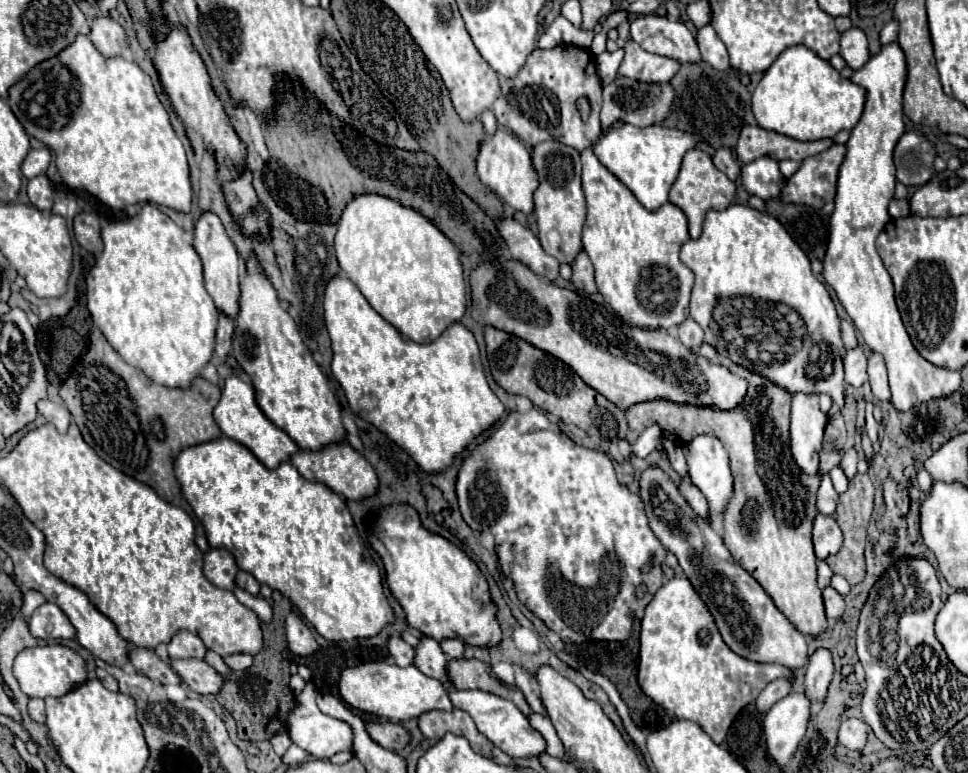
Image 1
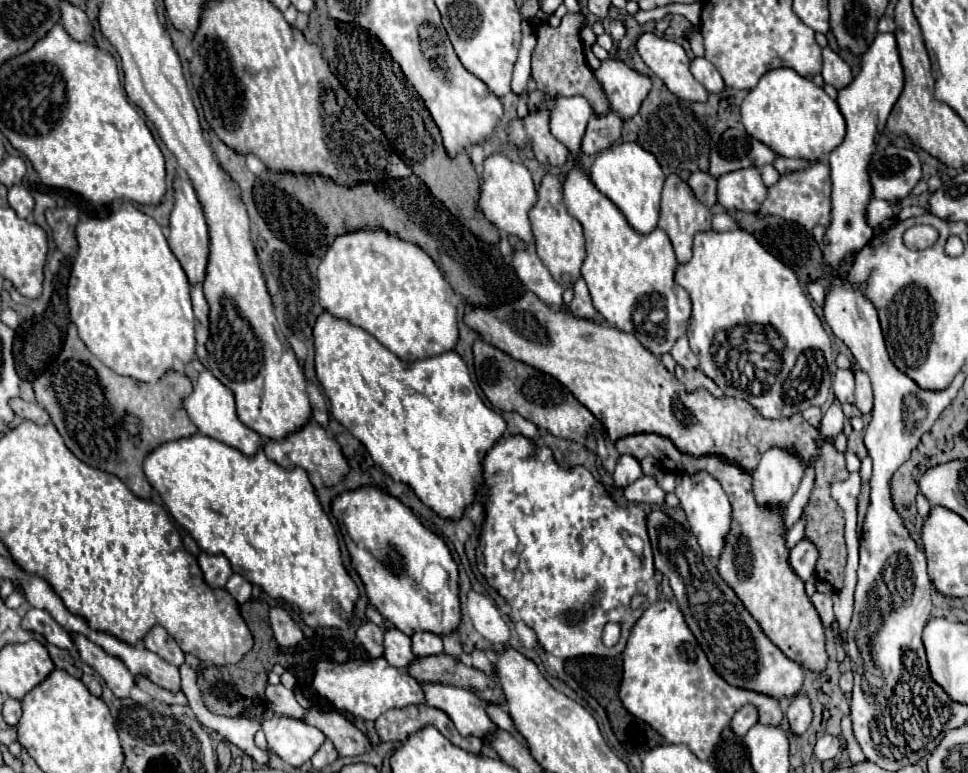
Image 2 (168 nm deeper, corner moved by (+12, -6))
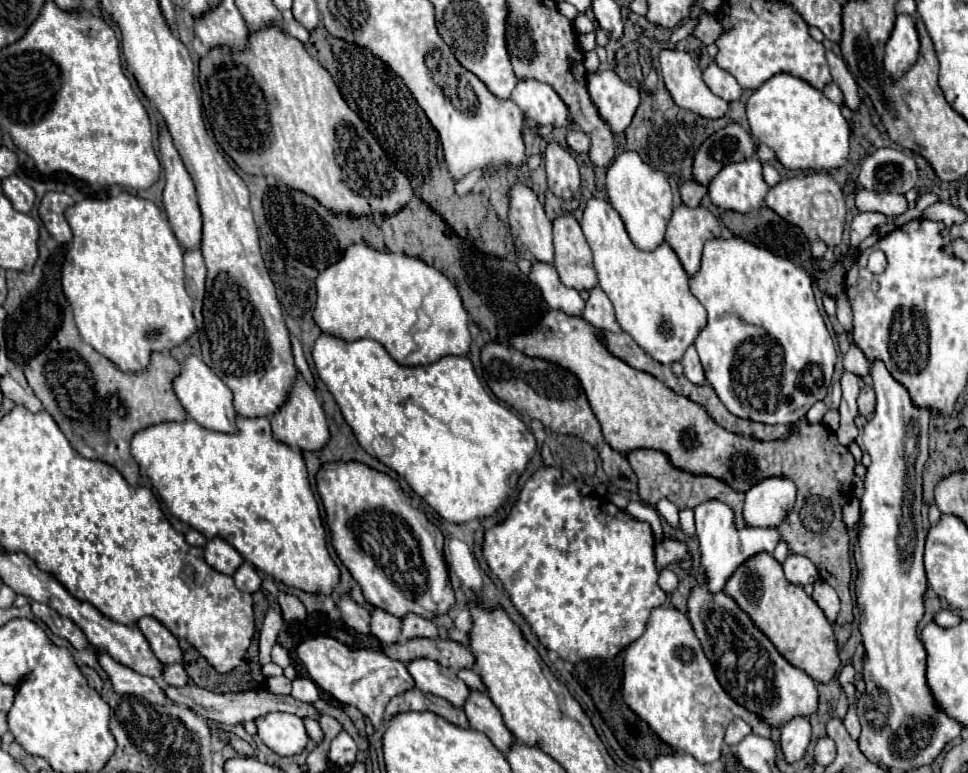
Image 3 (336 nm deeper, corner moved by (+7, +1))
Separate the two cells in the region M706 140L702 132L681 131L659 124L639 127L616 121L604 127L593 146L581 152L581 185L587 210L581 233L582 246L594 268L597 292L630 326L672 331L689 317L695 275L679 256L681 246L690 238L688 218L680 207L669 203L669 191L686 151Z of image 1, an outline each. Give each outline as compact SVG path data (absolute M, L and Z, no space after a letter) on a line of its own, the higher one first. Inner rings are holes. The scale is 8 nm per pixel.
M616 121L604 127L600 138L593 144L593 151L600 163L616 175L646 209L655 211L669 202L669 191L676 181L686 151L695 149L706 140L707 136L702 132L681 131L659 124L639 127Z
M593 146L581 152L581 163L581 185L587 210L581 240L594 268L597 292L630 326L672 331L689 317L689 301L695 282L694 272L679 256L681 246L690 238L688 218L680 207L669 202L655 211L646 209L634 193L600 163Z

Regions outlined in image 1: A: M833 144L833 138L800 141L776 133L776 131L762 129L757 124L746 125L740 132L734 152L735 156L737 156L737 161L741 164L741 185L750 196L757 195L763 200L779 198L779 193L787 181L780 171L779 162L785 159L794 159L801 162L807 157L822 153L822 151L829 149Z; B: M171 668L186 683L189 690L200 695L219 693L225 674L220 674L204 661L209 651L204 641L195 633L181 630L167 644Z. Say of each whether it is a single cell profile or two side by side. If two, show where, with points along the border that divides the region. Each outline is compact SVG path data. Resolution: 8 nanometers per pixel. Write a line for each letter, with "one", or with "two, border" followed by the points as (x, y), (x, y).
A: two, border (778, 162), (772, 156), (763, 155), (741, 164)
B: two, border (203, 660), (190, 657), (172, 659), (170, 661)

